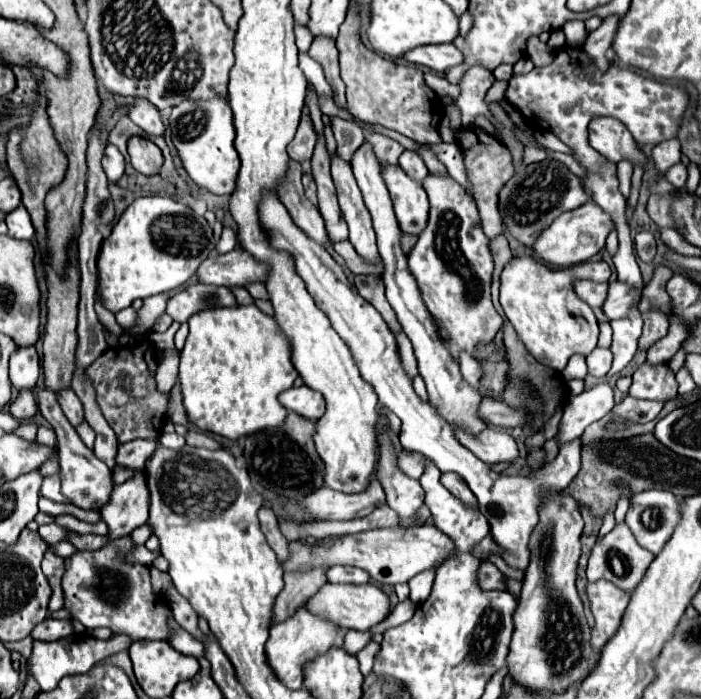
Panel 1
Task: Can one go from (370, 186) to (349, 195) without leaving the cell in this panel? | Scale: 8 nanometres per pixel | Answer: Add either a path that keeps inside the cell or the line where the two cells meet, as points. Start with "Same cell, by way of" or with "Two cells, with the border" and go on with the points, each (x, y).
Two cells, with the border (350, 162), (365, 205), (372, 217), (372, 226), (376, 233), (376, 244), (379, 250), (380, 261)

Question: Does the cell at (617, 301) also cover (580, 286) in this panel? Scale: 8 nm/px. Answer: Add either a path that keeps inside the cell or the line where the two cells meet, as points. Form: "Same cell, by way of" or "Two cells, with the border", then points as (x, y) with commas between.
Two cells, with the border (608, 283), (608, 297), (605, 301), (605, 304), (603, 305), (603, 311), (604, 314), (610, 320)

